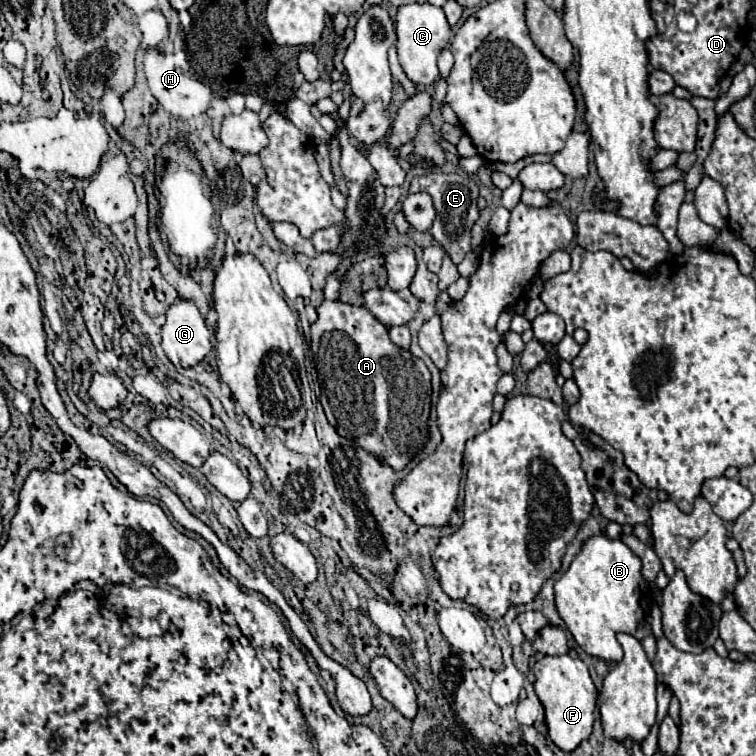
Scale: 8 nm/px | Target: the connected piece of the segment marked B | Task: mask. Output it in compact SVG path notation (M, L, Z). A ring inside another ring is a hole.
M605 534L589 536L581 552L573 558L569 570L555 580L555 606L575 642L591 656L605 662L619 662L623 648L615 634L635 634L637 624L645 618L645 608L651 604L651 592L641 576L641 560L621 542Z

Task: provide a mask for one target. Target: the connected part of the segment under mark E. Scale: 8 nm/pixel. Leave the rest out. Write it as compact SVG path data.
M433 172L433 174L413 178L409 192L427 192L433 198L437 216L431 226L431 234L439 242L439 246L449 254L453 264L459 264L465 258L465 254L471 250L471 228L473 228L475 220L479 220L479 208L477 208L479 186L477 186L477 182L467 174Z

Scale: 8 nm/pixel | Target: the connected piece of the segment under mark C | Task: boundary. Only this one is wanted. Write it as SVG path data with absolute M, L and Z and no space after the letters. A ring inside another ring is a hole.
M429 2L401 6L395 16L395 28L397 28L399 62L407 78L413 84L421 84L421 86L429 86L435 80L439 80L437 58L443 52L443 48L447 48L449 38L451 38L451 26L447 24L443 10L437 6L431 6Z

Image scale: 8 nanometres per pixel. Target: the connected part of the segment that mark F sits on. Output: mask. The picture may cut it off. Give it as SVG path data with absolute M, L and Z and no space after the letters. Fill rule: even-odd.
M543 656L541 660L537 660L533 672L537 678L535 692L545 708L549 736L563 752L573 752L583 740L591 736L595 722L593 712L597 704L597 688L589 676L589 668L581 658Z

